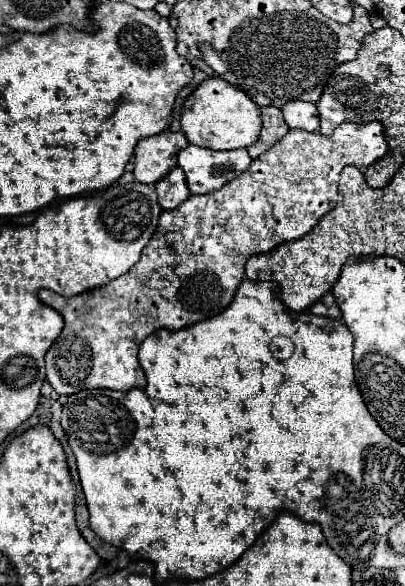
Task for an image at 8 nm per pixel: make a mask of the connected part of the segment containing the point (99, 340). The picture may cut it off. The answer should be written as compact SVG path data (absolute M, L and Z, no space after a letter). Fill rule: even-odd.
M343 122L335 128L335 132L331 136L323 136L321 132L305 132L305 130L297 130L297 128L291 128L279 142L275 142L265 154L261 154L259 158L255 158L249 166L249 170L241 172L233 182L227 182L221 190L215 190L213 194L195 194L195 196L189 196L181 206L177 206L175 210L163 210L161 212L161 218L159 218L159 224L157 224L157 230L151 238L151 242L145 246L145 250L141 252L141 260L133 266L133 270L129 270L127 274L115 278L113 282L107 282L105 286L101 288L93 288L93 290L87 290L83 294L77 294L73 298L63 298L51 290L39 290L39 298L43 304L47 306L53 306L57 312L61 312L61 316L65 318L65 328L63 332L59 334L57 338L57 344L51 346L51 350L47 352L47 380L49 384L53 386L53 390L57 394L75 394L77 390L81 388L111 388L111 390L121 390L121 392L127 392L131 388L141 388L145 384L145 372L141 370L139 366L139 360L137 360L137 350L141 346L141 342L153 334L153 330L159 330L159 328L169 328L169 330L181 330L189 324L195 324L195 322L201 322L205 318L213 318L217 316L219 312L223 312L229 302L233 300L241 280L243 280L243 270L245 270L245 262L249 256L253 254L263 254L263 252L269 252L273 250L275 246L279 246L281 242L287 242L287 240L295 240L295 238L301 238L305 236L333 206L335 206L335 196L337 196L337 184L339 184L339 174L343 170L343 166L351 164L351 166L357 166L361 170L365 170L367 166L371 166L373 162L377 162L381 156L385 156L389 150L387 146L387 140L385 140L385 132L383 132L383 126L379 122L373 122L373 124L351 124L351 122ZM85 344L91 348L91 368L89 368L89 374L85 376Z

